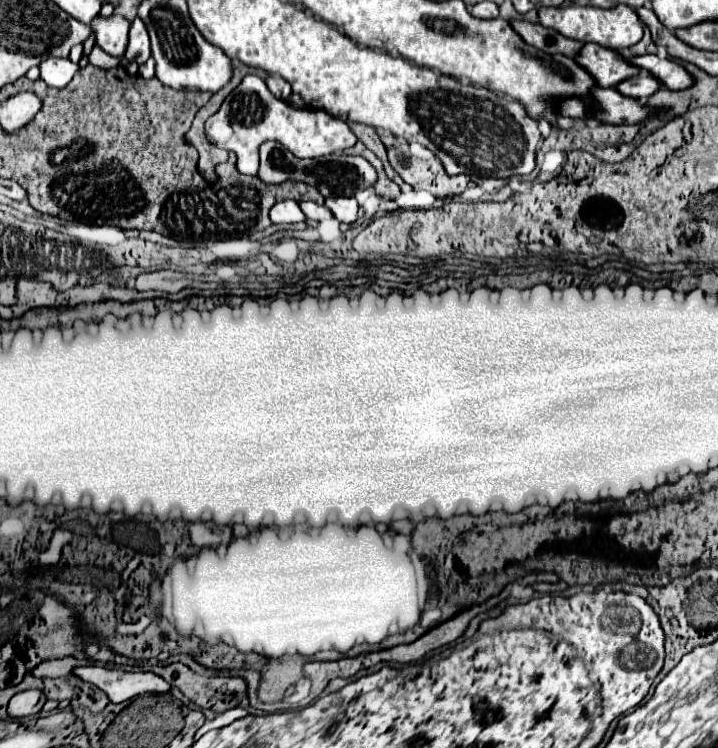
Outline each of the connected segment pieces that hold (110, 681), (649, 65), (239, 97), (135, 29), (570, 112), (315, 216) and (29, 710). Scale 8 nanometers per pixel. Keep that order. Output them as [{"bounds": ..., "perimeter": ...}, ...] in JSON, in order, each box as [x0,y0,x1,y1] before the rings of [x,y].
[{"bounds":[73,666,169,702],"perimeter":[[[99,666],[75,668],[73,674],[83,678],[89,684],[101,688],[111,702],[127,702],[139,694],[147,692],[169,692],[169,684],[153,674],[153,672],[125,672],[125,670],[109,670]]]},{"bounds":[631,56,695,90],"perimeter":[[[637,56],[637,58],[631,58],[631,62],[635,66],[641,66],[647,72],[653,72],[653,76],[659,78],[671,90],[685,90],[687,86],[693,86],[695,82],[695,78],[673,58]]]},{"bounds":[205,74,357,176],"perimeter":[[[247,74],[241,84],[225,98],[221,108],[205,122],[205,134],[211,144],[235,152],[237,170],[249,176],[257,174],[259,146],[267,140],[283,144],[297,158],[319,158],[325,154],[337,154],[357,142],[355,134],[343,120],[327,114],[325,110],[293,108],[287,100],[275,98],[269,92],[265,80],[255,74]]]},{"bounds":[125,18,151,64],"perimeter":[[[135,18],[135,20],[131,22],[131,30],[129,30],[129,44],[127,44],[125,58],[127,58],[127,60],[135,60],[137,64],[143,64],[149,56],[151,56],[151,48],[149,48],[149,34],[147,34],[145,24],[141,22],[141,18]]]},{"bounds":[561,98,585,118],"perimeter":[[[569,98],[569,102],[565,102],[565,106],[561,106],[561,114],[569,116],[569,118],[581,118],[581,114],[585,114],[585,110],[581,110],[581,102],[577,102],[577,98]]]},{"bounds":[299,202,333,222],"perimeter":[[[301,202],[299,206],[301,206],[301,210],[305,212],[305,216],[311,218],[311,220],[321,222],[321,220],[329,220],[329,218],[333,218],[333,214],[331,214],[325,206],[319,206],[319,204],[315,204],[315,202]]]},{"bounds":[7,690,43,718],"perimeter":[[[25,690],[11,698],[7,712],[11,718],[33,716],[41,710],[41,706],[43,706],[43,692],[41,690]]]}]

